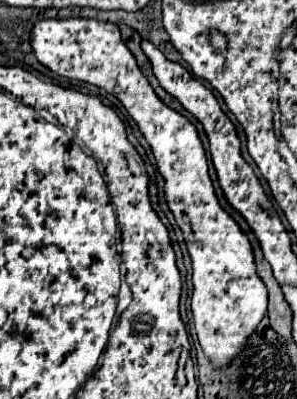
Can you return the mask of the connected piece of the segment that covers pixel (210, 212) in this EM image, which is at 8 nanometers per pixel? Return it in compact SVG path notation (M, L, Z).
M44 18L30 30L30 46L38 62L48 70L64 78L94 84L114 94L138 124L142 136L152 148L158 172L164 178L168 208L184 232L190 252L194 284L190 308L198 342L216 368L226 368L240 354L248 336L266 316L268 292L256 274L254 254L246 234L218 204L208 176L206 152L196 128L188 122L188 118L168 108L156 96L150 82L140 72L136 58L122 42L116 24L90 18Z

